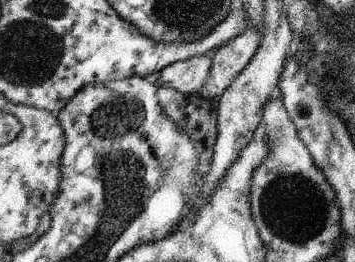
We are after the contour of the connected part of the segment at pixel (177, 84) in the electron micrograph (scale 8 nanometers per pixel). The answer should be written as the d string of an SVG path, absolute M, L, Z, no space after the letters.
M196 56L168 66L161 71L161 78L164 85L173 86L185 94L201 95L211 80L213 65L211 56Z

